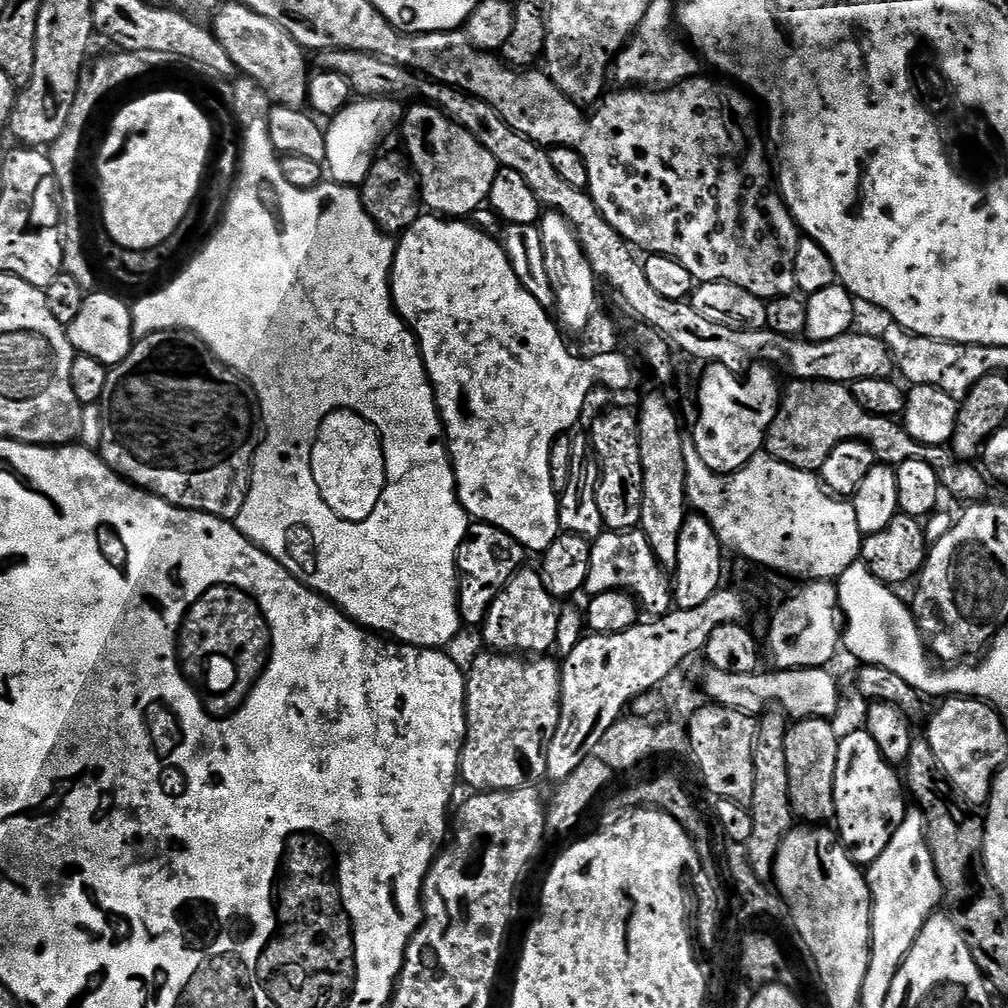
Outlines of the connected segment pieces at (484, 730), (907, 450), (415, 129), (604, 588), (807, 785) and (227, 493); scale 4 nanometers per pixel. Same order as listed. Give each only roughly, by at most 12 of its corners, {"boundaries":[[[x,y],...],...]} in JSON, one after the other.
{"boundaries":[[[484,650],[466,672],[460,780],[523,788],[548,763],[562,668]],[[796,380],[767,451],[819,473],[834,446],[862,440],[879,463],[925,460],[963,502],[989,477],[899,419],[862,410],[851,387]],[[443,108],[402,121],[423,207],[468,218],[501,167]],[[639,529],[605,531],[589,595],[630,591],[659,618],[674,592]],[[831,719],[786,734],[792,815],[820,826],[836,814],[841,733]],[[192,332],[108,374],[98,451],[235,521],[264,414]]]}

